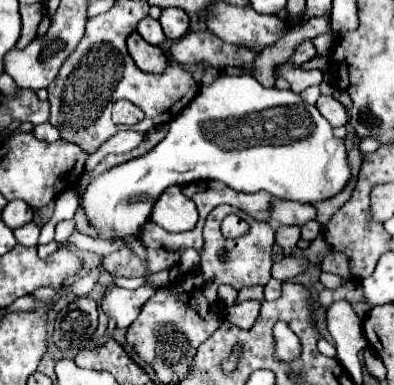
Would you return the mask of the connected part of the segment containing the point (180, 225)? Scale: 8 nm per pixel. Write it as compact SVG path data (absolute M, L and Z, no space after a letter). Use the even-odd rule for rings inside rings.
M173 185L159 195L151 211L151 221L173 233L191 231L197 225L197 207L183 195L181 187Z

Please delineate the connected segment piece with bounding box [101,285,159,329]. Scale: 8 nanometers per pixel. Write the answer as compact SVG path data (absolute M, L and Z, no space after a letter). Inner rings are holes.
M145 285L141 289L135 291L127 291L121 287L113 287L111 291L107 291L101 299L101 309L117 319L117 327L119 329L127 329L133 319L139 315L139 311L143 309L143 303L157 293L157 285Z

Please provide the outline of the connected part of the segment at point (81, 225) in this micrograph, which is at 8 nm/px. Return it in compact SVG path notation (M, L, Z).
M81 205L77 207L77 213L75 213L75 229L79 231L79 233L83 233L83 235L89 235L89 237L101 237L97 231L93 231L93 225L87 221L87 215L83 213L83 209L81 209Z

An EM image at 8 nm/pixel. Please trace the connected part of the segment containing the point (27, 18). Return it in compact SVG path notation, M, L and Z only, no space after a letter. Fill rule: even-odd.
M39 1L35 5L21 5L21 19L23 19L23 29L21 29L21 37L17 41L17 49L23 49L31 43L31 39L35 39L37 35L37 25L41 21L41 7L45 3Z

